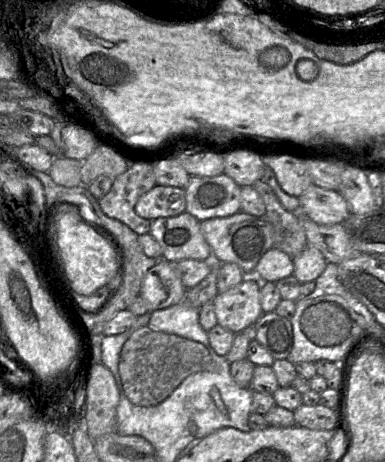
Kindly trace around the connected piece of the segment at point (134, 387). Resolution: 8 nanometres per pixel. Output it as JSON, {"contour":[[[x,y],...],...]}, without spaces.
{"contour":[[[148,326],[141,327],[124,343],[119,356],[118,371],[125,395],[134,405],[156,406],[166,400],[191,373],[197,372],[208,356],[208,350],[200,342],[155,331]]]}

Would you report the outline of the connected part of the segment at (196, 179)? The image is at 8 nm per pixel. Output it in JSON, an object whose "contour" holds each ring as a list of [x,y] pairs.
{"contour":[[[224,173],[191,176],[185,187],[186,212],[199,221],[231,216],[241,211],[241,187]]]}

